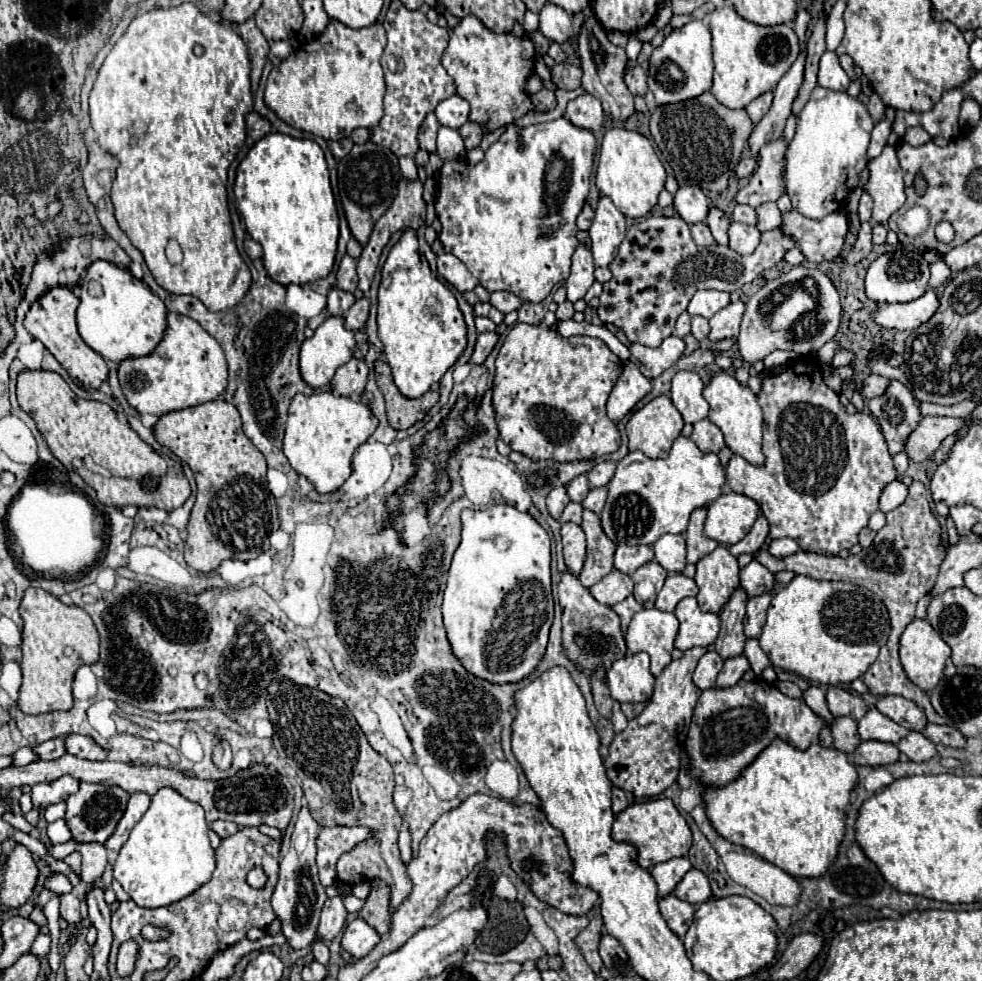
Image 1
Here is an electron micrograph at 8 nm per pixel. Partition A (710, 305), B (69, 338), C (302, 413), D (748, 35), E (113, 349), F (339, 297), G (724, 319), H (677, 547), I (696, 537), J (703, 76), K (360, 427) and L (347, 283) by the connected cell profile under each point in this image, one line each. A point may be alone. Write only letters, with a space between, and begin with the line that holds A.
A
B
C K
D
E
F
G
H
I
J
L

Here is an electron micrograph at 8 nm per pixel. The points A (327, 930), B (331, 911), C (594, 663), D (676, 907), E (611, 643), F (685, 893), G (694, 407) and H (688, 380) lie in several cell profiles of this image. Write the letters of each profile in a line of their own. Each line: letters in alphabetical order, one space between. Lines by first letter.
A B
C E
D
F
G H

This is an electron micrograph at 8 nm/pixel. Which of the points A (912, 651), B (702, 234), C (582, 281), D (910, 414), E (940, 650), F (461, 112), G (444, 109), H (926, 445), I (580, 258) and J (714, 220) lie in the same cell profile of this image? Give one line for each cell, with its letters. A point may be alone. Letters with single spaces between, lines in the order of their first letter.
A E
B
C I
D
F G
H
J

